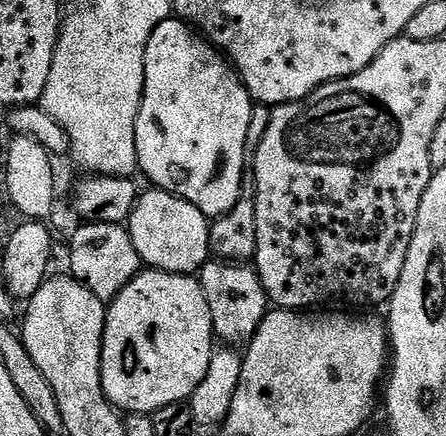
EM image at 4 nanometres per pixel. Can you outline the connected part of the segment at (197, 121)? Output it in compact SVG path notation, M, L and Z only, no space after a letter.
M172 16L166 18L149 36L149 44L145 48L145 84L143 85L143 99L141 108L137 112L135 121L135 143L137 144L137 156L139 157L139 170L141 174L151 181L152 187L164 190L170 194L176 194L178 198L189 200L208 220L219 218L225 212L229 212L237 204L239 193L243 190L243 176L245 173L245 135L249 132L249 120L253 109L253 99L247 91L243 81L235 73L234 66L227 61L220 51L216 50L202 34L196 32L188 23Z

